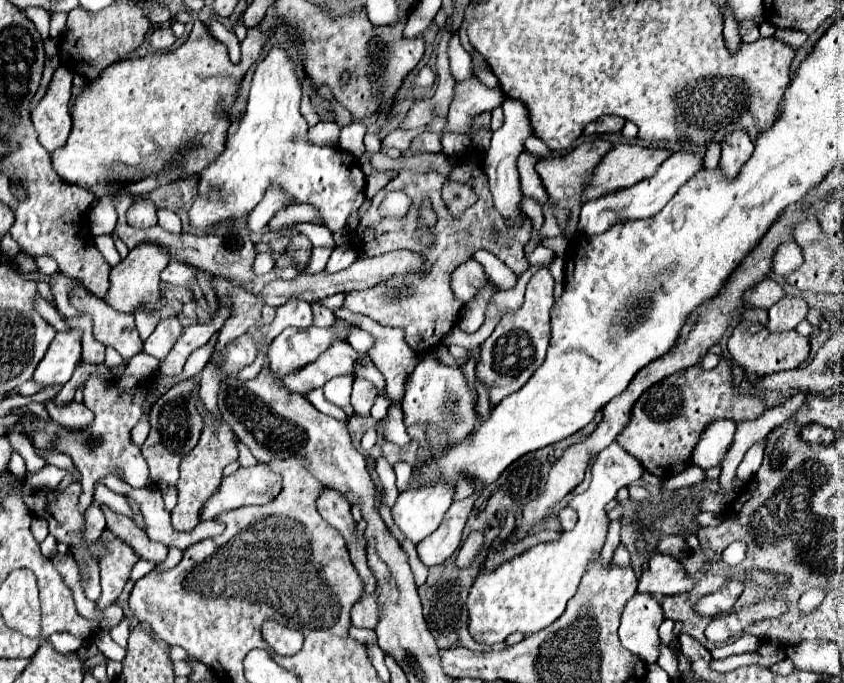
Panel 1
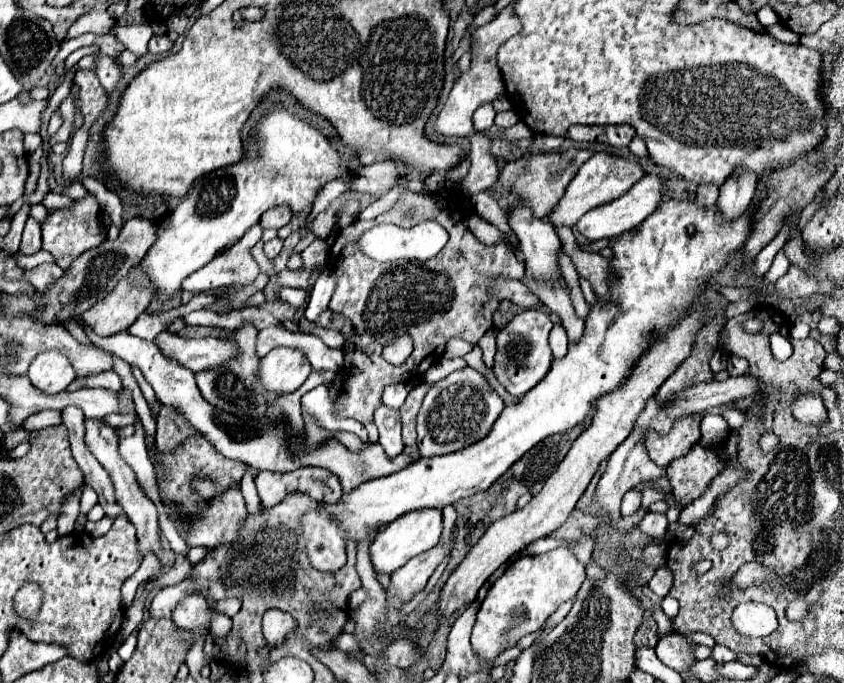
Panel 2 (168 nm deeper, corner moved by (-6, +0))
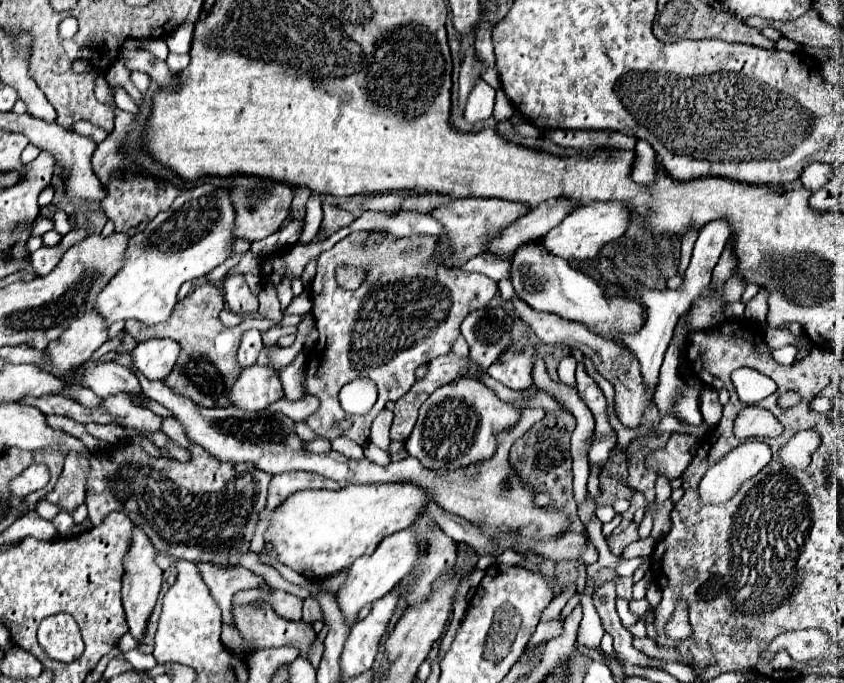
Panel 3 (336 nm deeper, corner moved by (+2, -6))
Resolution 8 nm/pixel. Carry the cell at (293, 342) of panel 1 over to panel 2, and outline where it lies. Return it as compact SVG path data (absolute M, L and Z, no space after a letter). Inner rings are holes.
M289 347L273 349L261 359L259 365L259 381L263 389L281 395L297 391L305 383L309 373L309 359L299 349Z

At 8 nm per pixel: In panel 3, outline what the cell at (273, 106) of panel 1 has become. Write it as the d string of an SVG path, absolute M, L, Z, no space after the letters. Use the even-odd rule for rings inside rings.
M201 183L185 189L169 207L165 217L157 215L143 231L129 241L123 269L99 293L95 309L111 325L119 319L139 319L145 325L165 321L175 303L177 291L185 281L207 275L233 255L235 209L229 189L215 189L213 183Z

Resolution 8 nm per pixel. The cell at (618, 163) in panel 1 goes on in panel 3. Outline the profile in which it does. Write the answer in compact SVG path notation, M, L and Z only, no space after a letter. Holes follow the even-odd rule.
M567 197L543 201L541 205L533 207L525 217L507 227L499 237L495 237L489 245L489 251L497 257L513 255L521 243L529 243L539 239L539 235L547 235L547 231L551 231L551 227L557 227L575 207L577 203Z

